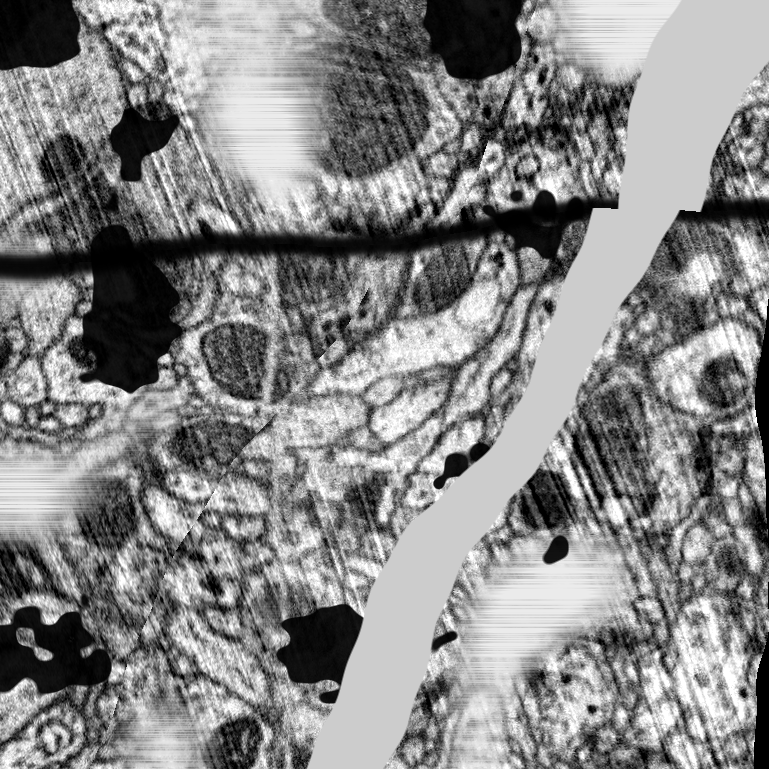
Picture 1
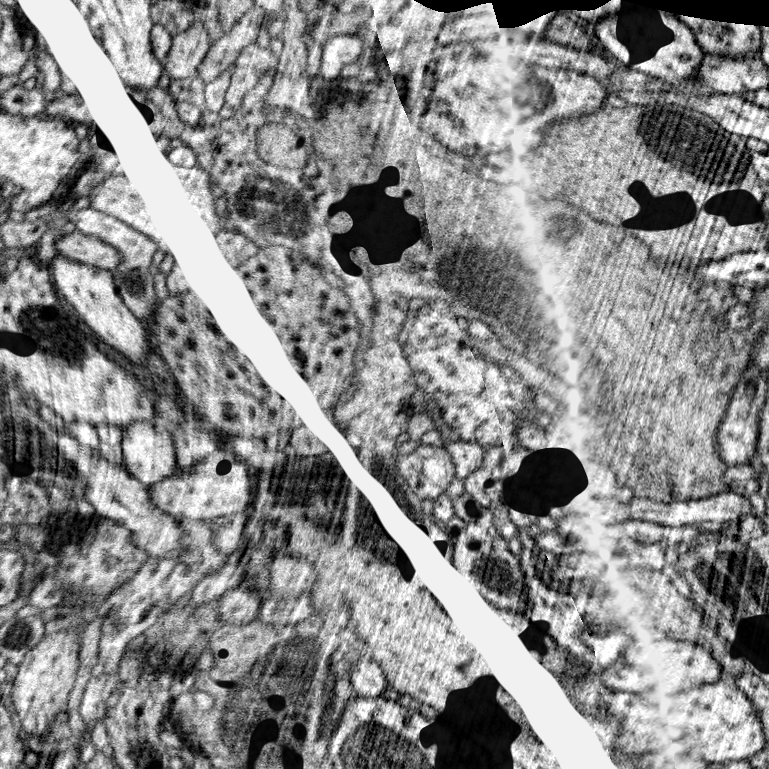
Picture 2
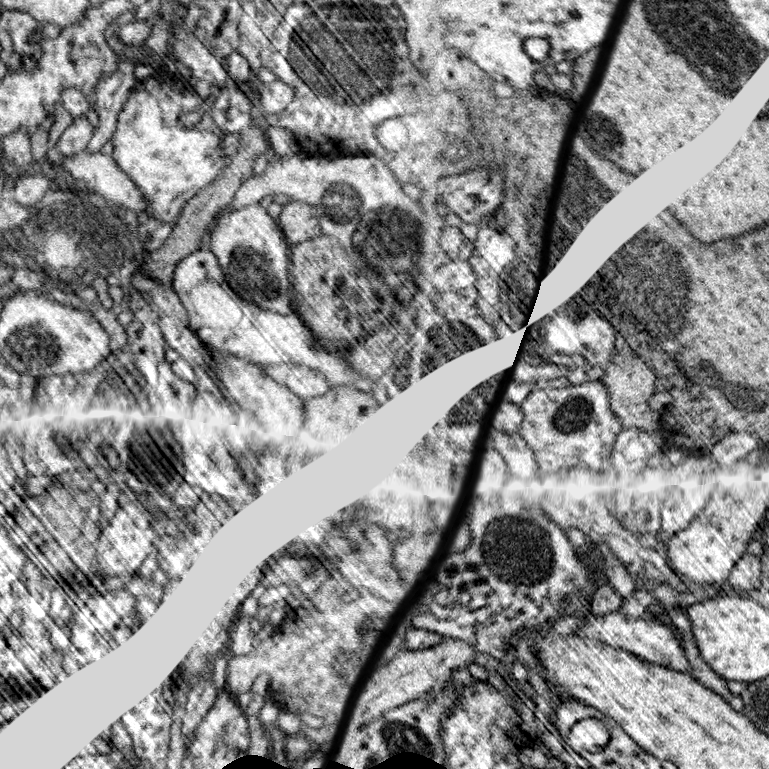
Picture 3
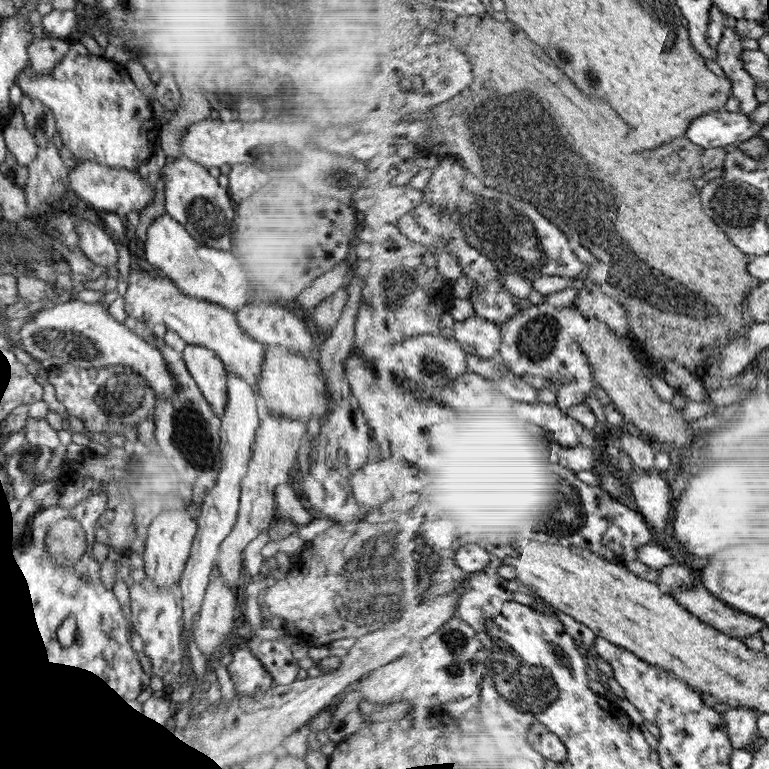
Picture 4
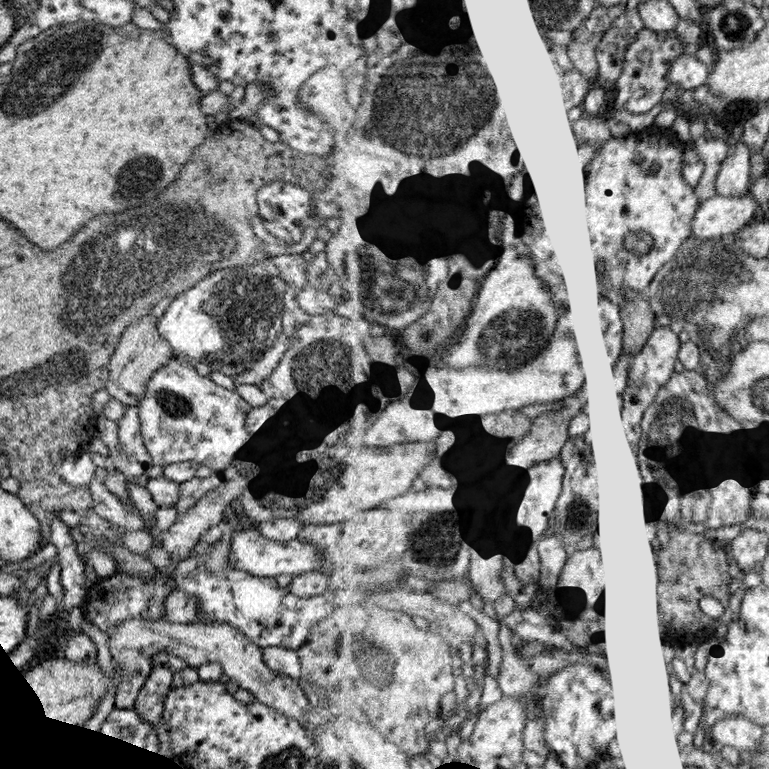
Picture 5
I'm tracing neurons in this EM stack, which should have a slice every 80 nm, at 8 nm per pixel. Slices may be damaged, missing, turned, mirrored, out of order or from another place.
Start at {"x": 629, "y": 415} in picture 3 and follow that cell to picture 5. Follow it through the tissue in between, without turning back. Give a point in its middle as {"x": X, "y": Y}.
{"x": 141, "y": 352}

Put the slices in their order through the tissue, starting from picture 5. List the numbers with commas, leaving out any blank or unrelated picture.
5, 1, 3, 4, 2

